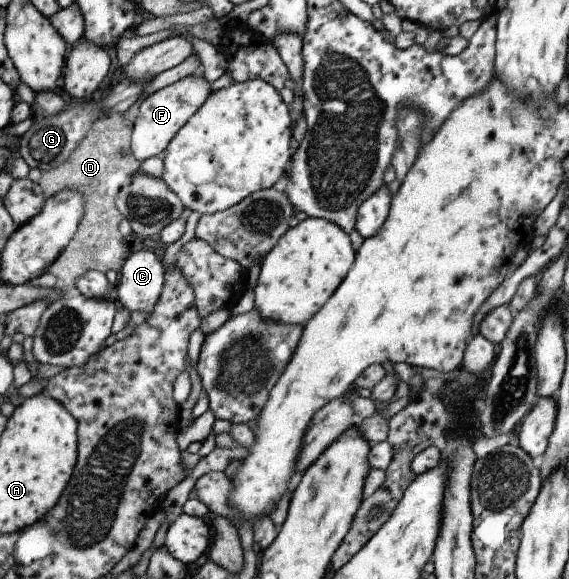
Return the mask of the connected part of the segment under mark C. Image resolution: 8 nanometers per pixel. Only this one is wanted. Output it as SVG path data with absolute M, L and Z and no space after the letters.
M137 251L124 261L118 288L118 306L130 313L142 311L150 314L158 303L164 283L165 266L152 251Z

